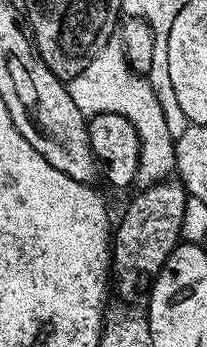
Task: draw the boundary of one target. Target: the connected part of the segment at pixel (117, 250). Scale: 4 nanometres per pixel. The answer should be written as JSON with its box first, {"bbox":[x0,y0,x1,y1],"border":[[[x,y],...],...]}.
{"bbox":[112,177,186,309],"border":[[[167,177],[141,189],[112,231],[112,287],[130,309],[141,308],[138,306],[149,300],[154,276],[164,269],[168,257],[178,248],[186,220],[186,186],[177,178]]]}

